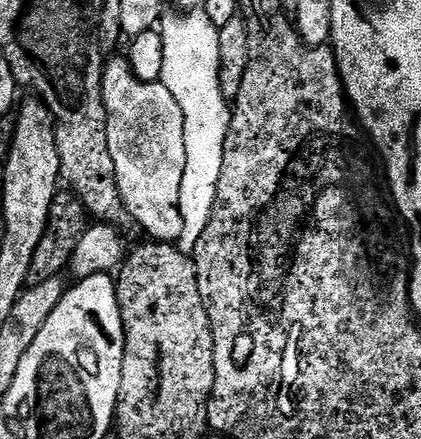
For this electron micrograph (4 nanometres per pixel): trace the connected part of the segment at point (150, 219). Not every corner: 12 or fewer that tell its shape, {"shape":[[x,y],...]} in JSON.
{"shape":[[123,55],[102,98],[116,184],[156,242],[179,241],[182,106]]}

